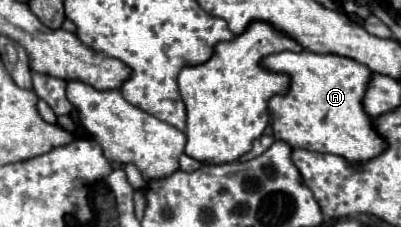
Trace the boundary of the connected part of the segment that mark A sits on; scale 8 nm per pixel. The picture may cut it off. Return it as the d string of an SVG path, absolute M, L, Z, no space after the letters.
M279 52L261 62L267 70L291 76L291 88L285 96L269 100L273 138L287 142L291 148L327 152L345 158L349 164L365 164L377 158L385 148L383 136L375 130L371 116L363 108L371 70L351 58L315 52Z

